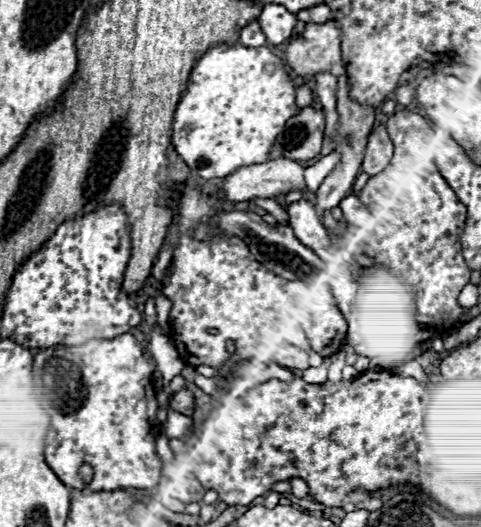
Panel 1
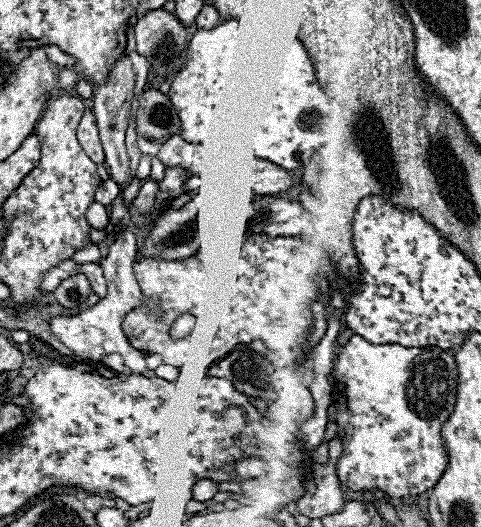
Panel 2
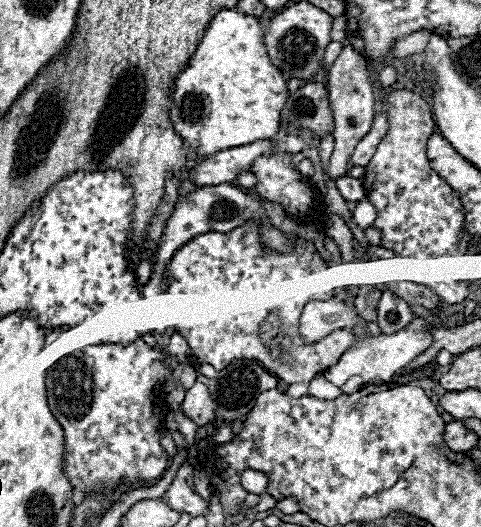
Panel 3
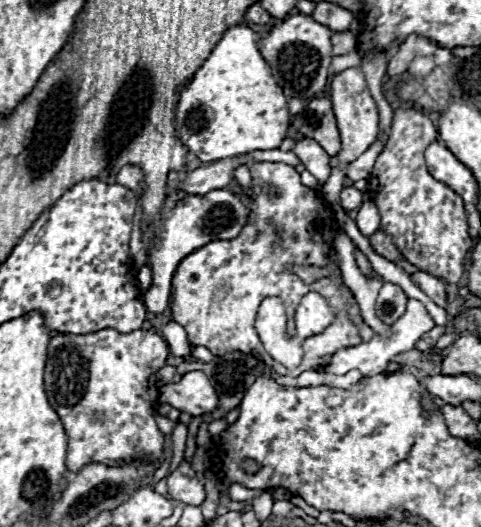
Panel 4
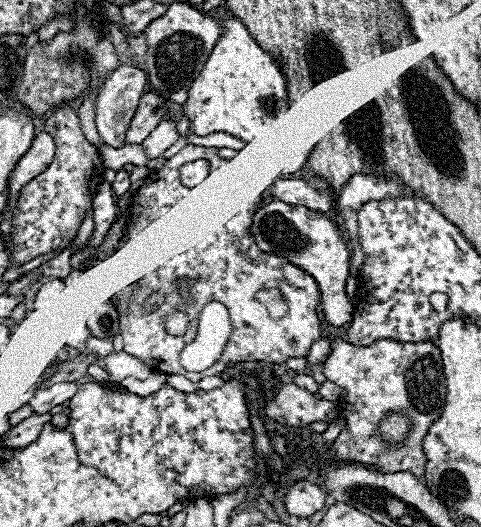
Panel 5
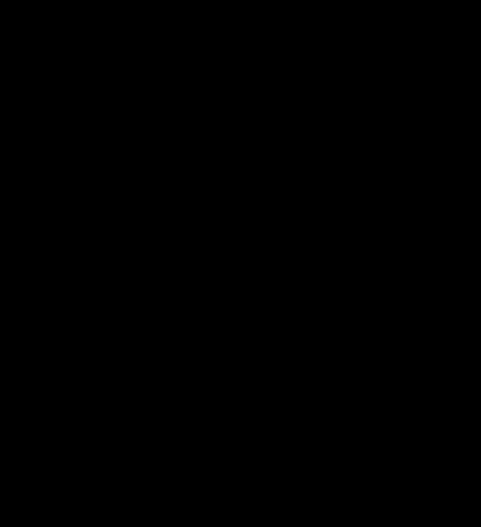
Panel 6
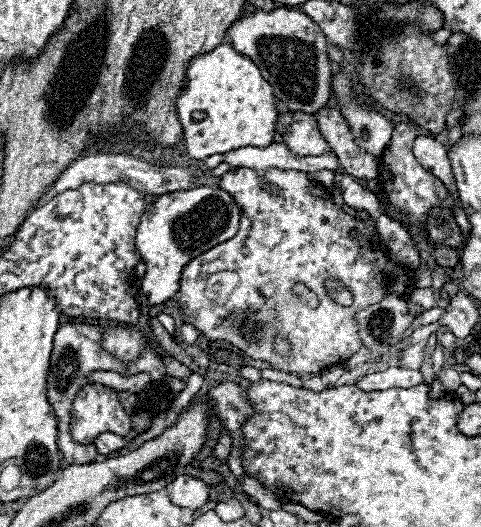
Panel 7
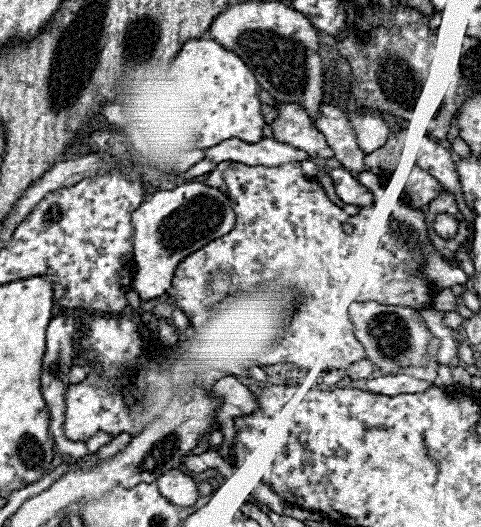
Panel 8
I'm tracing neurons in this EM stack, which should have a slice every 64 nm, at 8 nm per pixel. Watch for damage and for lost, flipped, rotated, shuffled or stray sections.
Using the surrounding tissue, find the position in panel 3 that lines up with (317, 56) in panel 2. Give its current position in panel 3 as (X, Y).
(187, 39)

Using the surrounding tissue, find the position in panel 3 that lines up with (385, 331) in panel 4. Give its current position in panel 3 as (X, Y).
(388, 342)

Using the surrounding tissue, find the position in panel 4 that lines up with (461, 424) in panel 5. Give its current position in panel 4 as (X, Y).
(28, 414)

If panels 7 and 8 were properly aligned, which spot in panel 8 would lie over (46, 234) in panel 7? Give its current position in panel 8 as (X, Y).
(40, 231)

